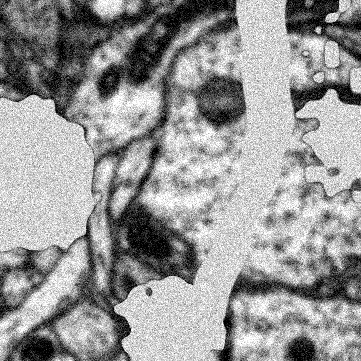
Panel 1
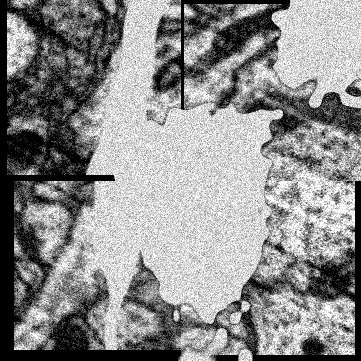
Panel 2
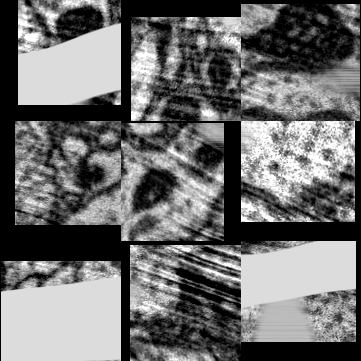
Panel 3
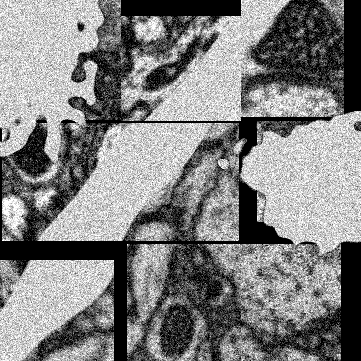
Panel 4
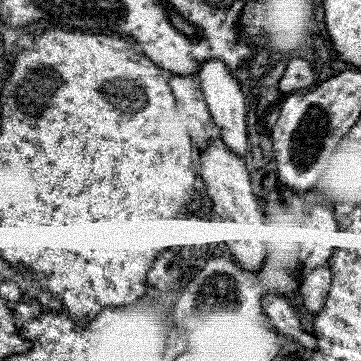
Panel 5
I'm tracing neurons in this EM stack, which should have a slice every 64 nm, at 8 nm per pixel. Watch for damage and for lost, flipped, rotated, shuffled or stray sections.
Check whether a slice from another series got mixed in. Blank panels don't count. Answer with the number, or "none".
none

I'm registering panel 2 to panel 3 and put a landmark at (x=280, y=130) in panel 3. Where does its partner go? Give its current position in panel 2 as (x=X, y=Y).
(x=279, y=218)

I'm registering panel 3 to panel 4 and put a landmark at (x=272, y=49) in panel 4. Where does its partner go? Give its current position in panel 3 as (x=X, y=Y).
(x=273, y=42)

